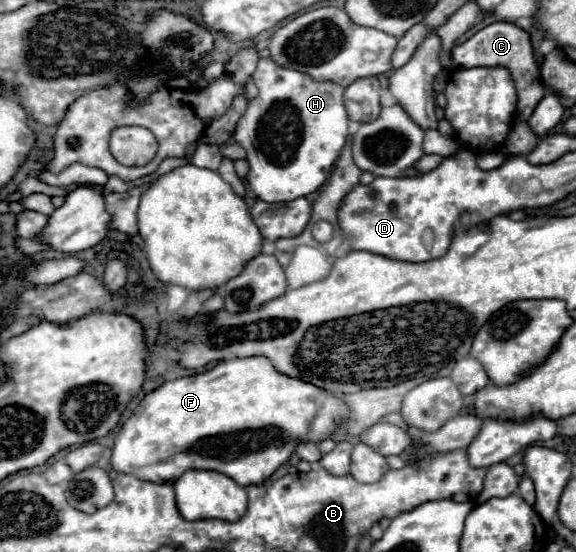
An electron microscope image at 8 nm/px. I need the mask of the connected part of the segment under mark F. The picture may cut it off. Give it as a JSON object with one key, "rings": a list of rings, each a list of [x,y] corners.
{"rings":[[[259,355],[231,359],[205,373],[167,381],[145,395],[115,439],[111,467],[119,473],[131,473],[155,483],[159,483],[159,479],[175,481],[187,469],[213,469],[227,473],[227,477],[239,485],[259,485],[289,461],[299,443],[321,443],[331,439],[333,433],[341,431],[343,419],[347,419],[347,403],[343,403],[343,395],[323,391],[313,383],[303,383],[303,379],[279,375],[273,363]]]}

